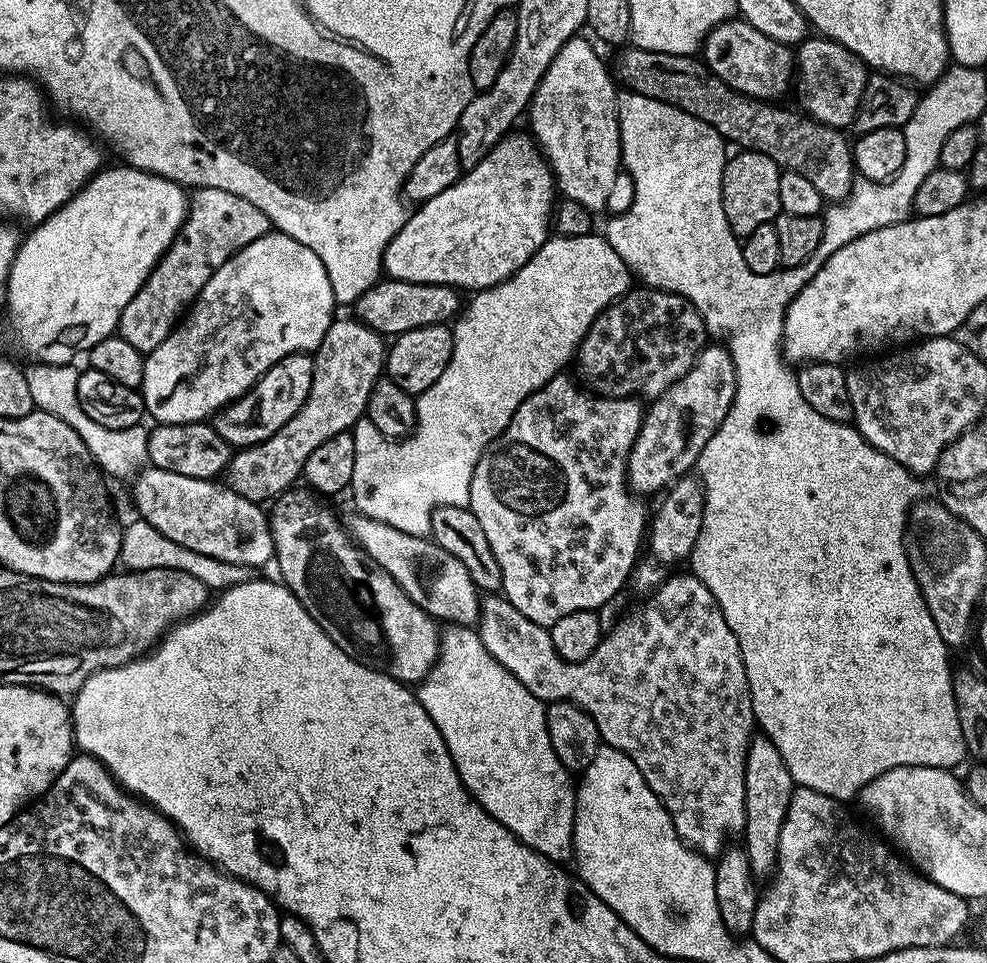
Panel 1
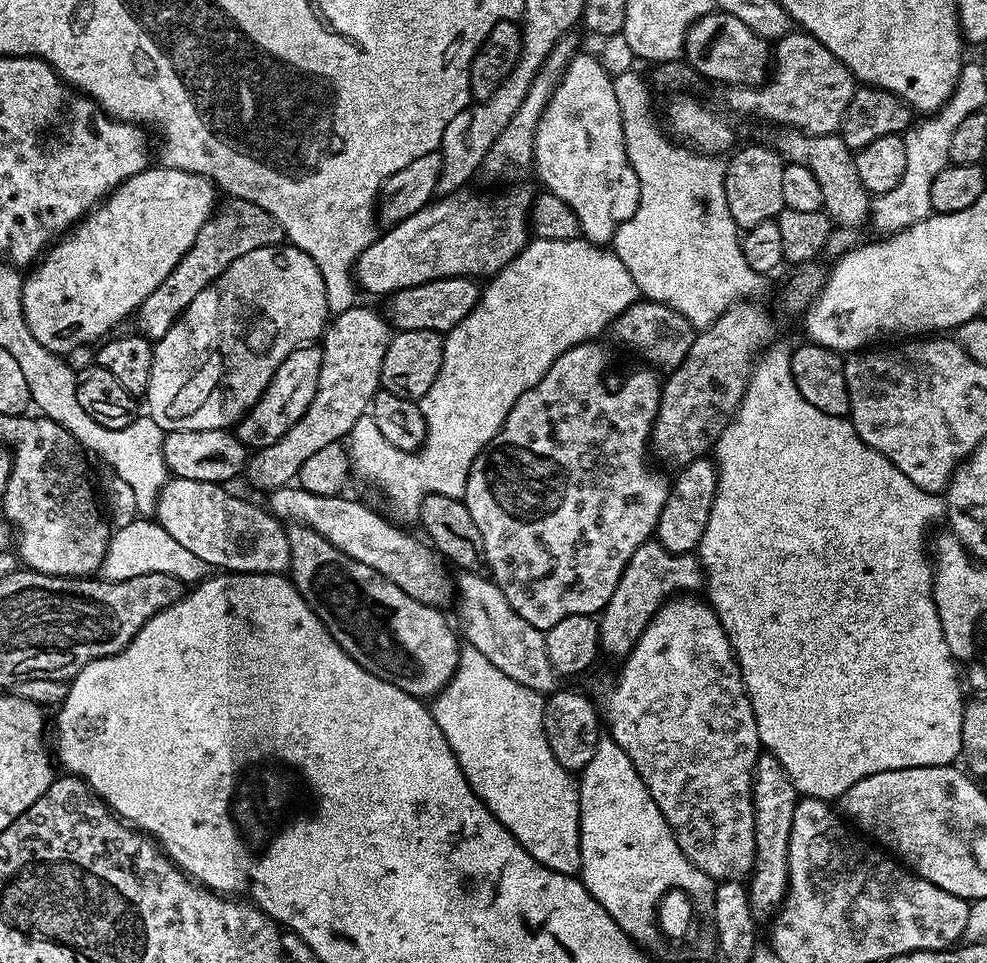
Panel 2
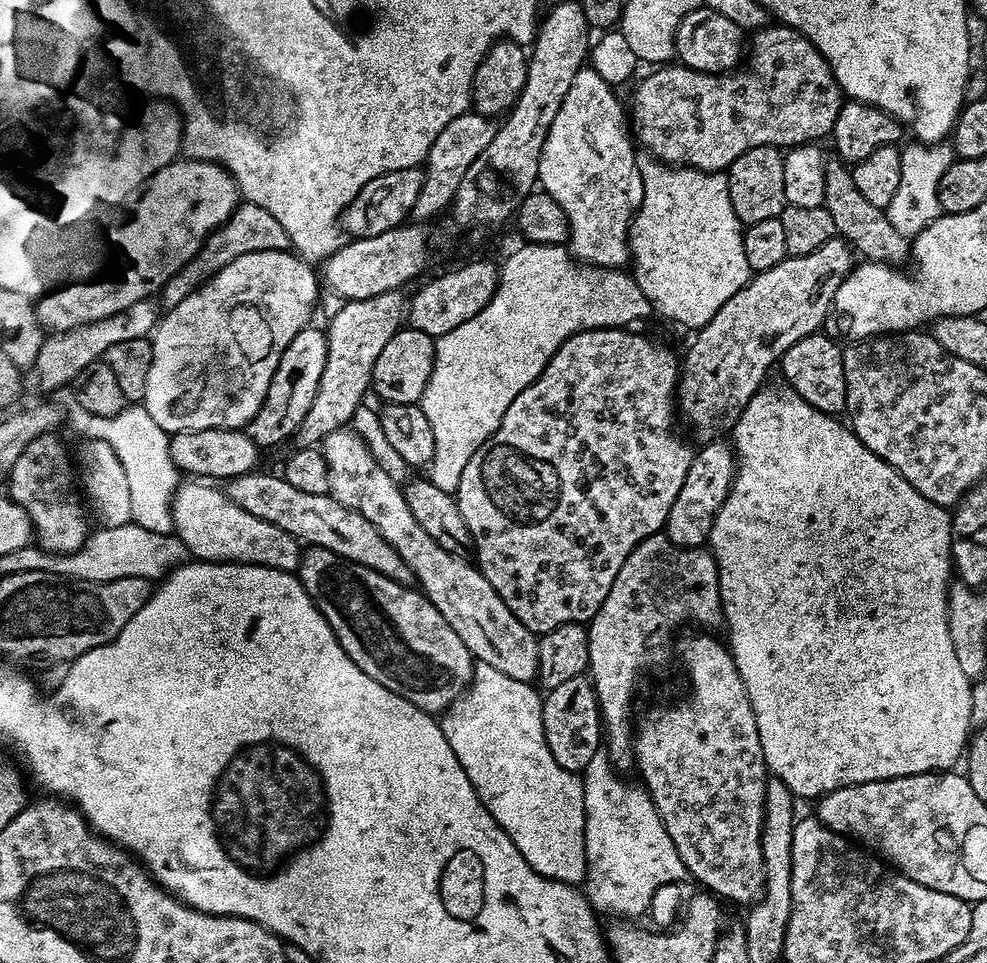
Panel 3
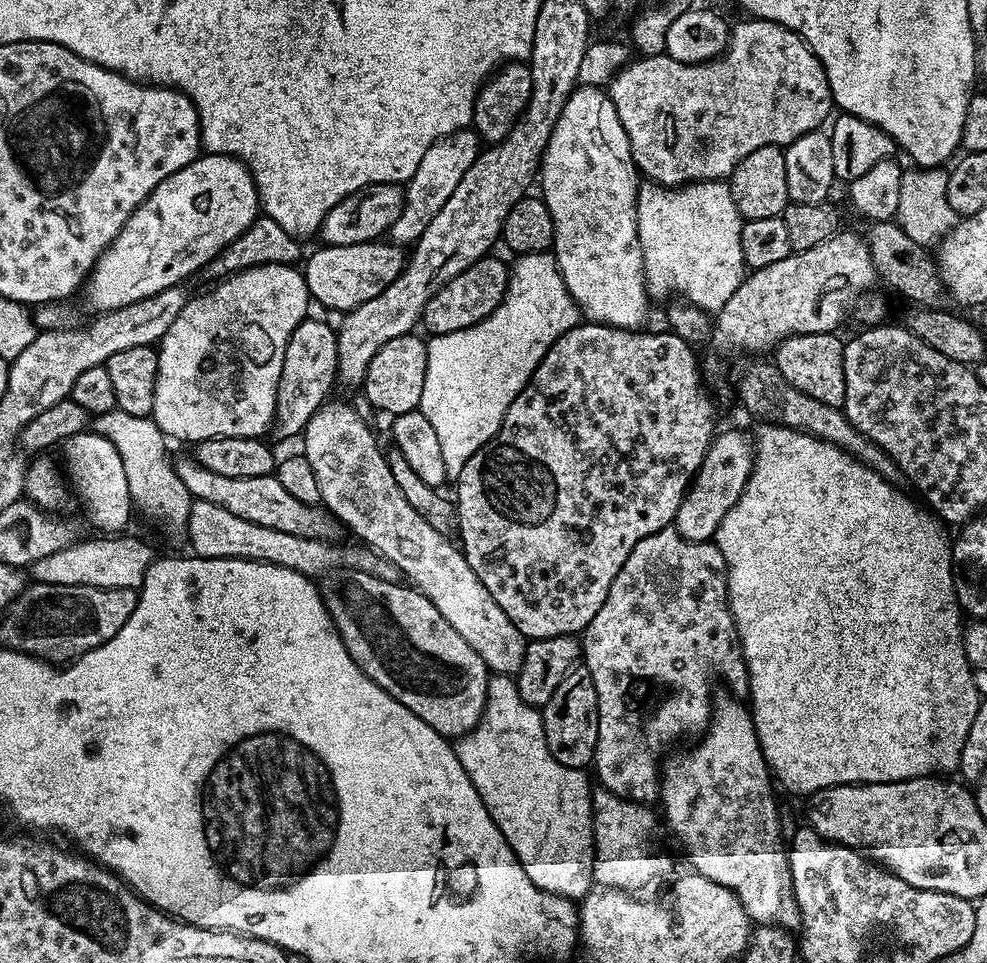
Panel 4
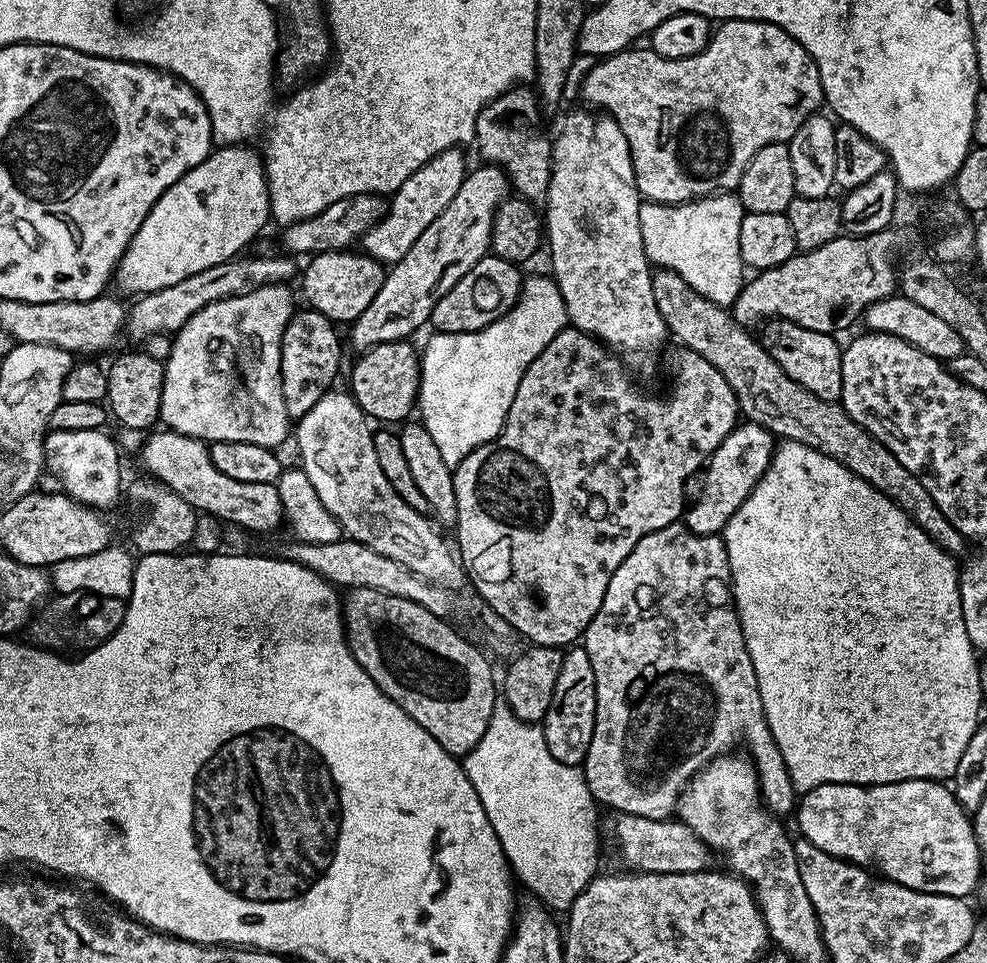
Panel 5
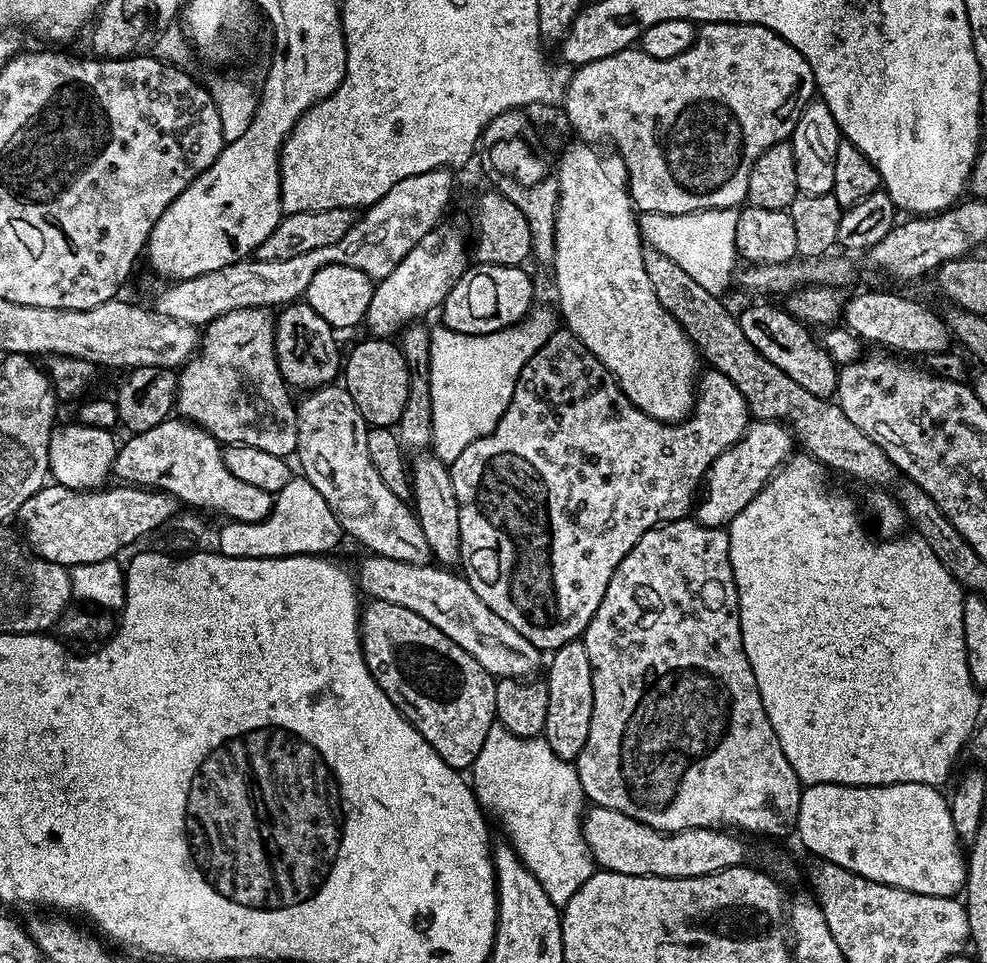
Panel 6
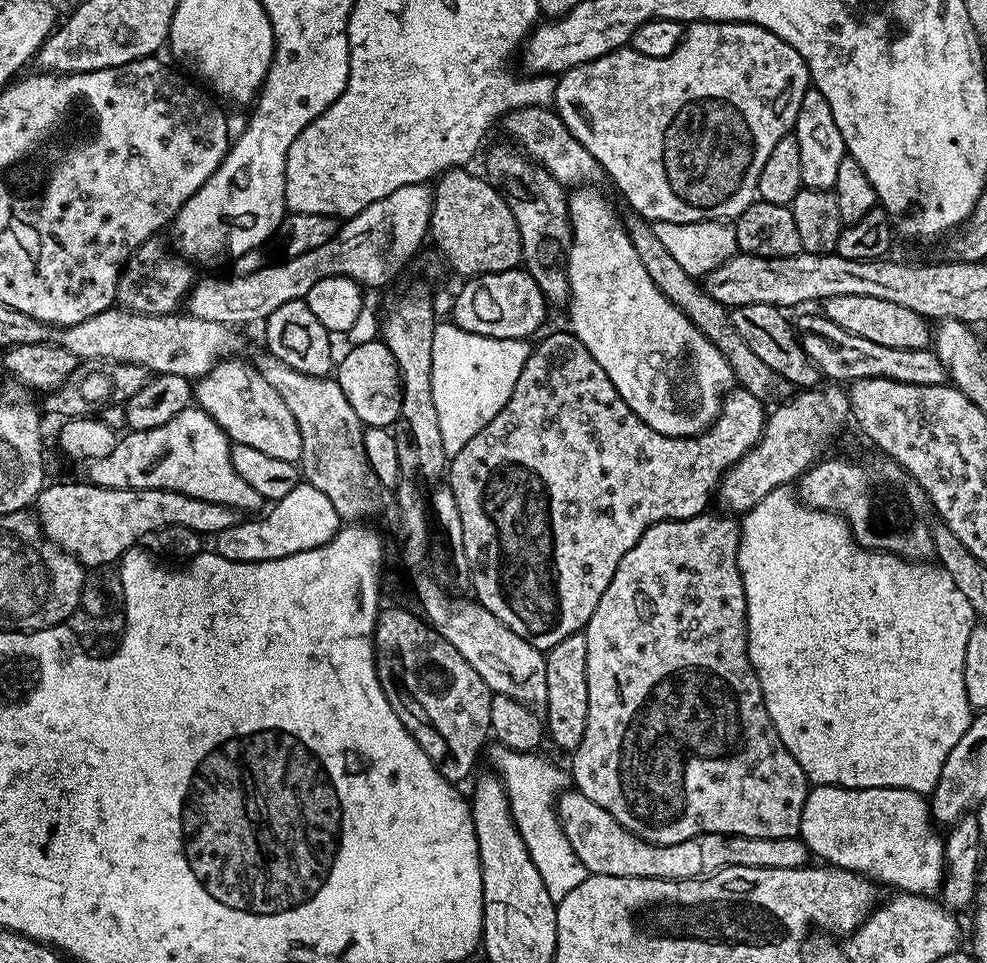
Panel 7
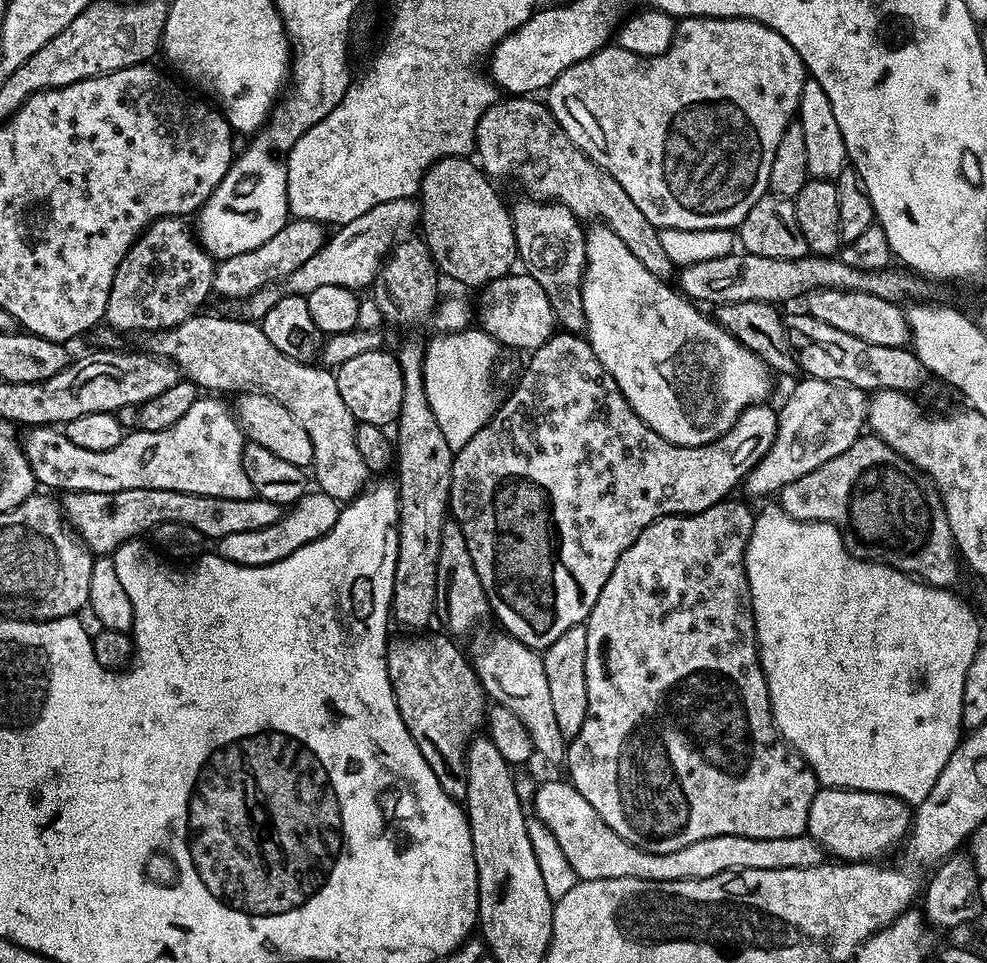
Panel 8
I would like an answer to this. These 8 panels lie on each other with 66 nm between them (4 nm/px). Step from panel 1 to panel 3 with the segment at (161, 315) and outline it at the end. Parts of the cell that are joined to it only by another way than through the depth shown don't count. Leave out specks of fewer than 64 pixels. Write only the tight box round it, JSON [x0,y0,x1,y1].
[162,202,292,308]

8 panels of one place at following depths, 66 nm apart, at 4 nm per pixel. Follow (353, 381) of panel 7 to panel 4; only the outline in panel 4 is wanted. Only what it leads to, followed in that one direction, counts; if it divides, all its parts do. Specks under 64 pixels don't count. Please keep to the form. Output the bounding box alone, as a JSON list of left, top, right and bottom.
[362,335,428,417]

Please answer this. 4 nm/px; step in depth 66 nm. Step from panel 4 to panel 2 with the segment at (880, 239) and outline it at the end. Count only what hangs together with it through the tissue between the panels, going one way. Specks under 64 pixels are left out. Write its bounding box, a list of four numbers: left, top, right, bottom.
[766,127,870,229]

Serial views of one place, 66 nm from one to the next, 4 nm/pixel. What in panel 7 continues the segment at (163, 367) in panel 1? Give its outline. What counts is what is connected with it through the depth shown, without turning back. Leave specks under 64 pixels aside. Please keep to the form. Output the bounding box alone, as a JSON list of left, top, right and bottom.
[194,358,302,464]

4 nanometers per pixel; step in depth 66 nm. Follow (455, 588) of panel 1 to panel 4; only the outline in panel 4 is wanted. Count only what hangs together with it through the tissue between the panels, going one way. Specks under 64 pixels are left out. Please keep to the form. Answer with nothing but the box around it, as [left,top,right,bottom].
[175,458,342,542]

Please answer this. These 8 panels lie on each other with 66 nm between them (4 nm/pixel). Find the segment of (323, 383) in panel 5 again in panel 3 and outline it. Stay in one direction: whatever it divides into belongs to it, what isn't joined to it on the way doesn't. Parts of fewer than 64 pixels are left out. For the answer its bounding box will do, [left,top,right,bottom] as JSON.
[247,326,328,450]

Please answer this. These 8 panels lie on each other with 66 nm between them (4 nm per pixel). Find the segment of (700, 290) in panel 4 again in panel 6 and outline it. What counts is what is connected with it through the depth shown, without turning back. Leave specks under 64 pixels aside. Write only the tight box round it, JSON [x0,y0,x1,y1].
[638,208,738,297]

